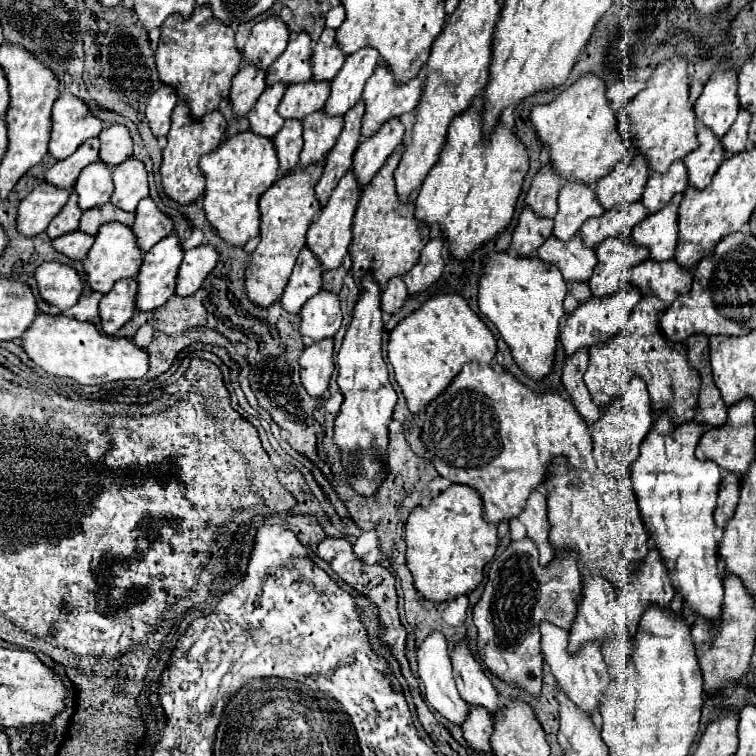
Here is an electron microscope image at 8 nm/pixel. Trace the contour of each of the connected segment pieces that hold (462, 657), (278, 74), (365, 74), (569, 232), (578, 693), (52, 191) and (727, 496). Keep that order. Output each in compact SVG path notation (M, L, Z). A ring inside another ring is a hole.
M465 640L453 644L451 660L453 660L453 678L457 682L461 698L469 704L487 708L491 714L497 712L503 706L503 702L497 690L493 688L491 680L485 676L481 660L475 658Z
M307 32L291 34L283 56L279 56L279 60L275 60L275 64L271 64L271 68L267 68L267 84L275 84L275 82L295 84L295 82L309 80L311 78L311 46L313 46L313 40L311 40L311 36L307 36Z
M361 48L347 56L343 68L331 80L331 96L325 104L325 112L331 116L345 114L363 94L367 78L373 74L379 62L379 52L375 48Z
M563 184L559 192L559 212L553 218L553 236L569 240L591 216L601 216L605 208L595 200L595 192L589 184Z
M549 620L543 624L539 624L541 630L541 648L543 648L543 656L545 662L551 670L551 674L557 680L557 686L561 690L565 690L569 694L569 698L583 710L593 712L599 706L599 698L601 692L607 684L607 664L601 658L601 650L599 650L599 642L585 642L581 644L581 648L577 652L569 652L569 630L563 630L555 624L551 624Z
M47 182L35 186L35 190L19 204L17 230L23 236L35 236L39 232L45 232L49 222L59 214L59 210L67 202L67 196L71 196L73 192L75 192L73 186L55 188L53 184Z
M731 472L725 474L719 486L719 496L717 496L717 508L715 508L715 524L717 528L723 528L725 522L733 516L733 510L737 506L739 498L739 478L731 476Z

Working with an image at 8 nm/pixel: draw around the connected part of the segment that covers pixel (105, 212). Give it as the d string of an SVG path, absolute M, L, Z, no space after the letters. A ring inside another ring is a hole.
M107 202L99 208L89 208L87 212L83 212L79 230L95 236L103 224L113 222L113 220L119 220L119 222L131 226L135 222L135 214L133 212L123 212L121 208L115 208L111 202Z

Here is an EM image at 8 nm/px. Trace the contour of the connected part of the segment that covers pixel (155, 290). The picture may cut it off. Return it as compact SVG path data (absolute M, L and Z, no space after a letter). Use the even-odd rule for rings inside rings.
M171 234L159 240L143 258L141 270L137 274L137 308L155 310L175 294L179 264L183 260L181 240Z

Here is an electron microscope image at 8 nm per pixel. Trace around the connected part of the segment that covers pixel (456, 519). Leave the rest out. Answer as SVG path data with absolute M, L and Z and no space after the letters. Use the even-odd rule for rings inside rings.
M451 484L445 492L431 500L429 506L419 506L411 512L405 528L407 542L407 566L415 576L415 588L423 594L423 598L433 602L453 600L459 594L467 594L475 590L475 586L483 580L483 566L495 556L497 550L497 526L487 524L483 520L483 500L473 488L465 484Z

